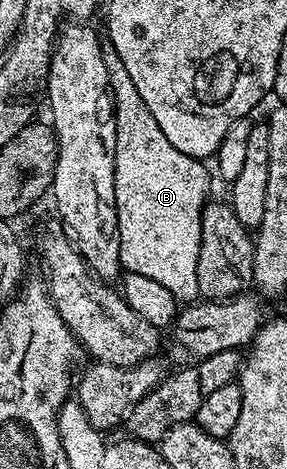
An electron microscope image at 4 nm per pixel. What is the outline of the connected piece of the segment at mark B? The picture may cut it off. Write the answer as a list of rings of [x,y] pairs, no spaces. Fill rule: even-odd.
[[[127,80],[125,87],[115,90],[115,100],[118,102],[118,120],[116,122],[116,174],[114,175],[114,195],[116,196],[116,210],[118,211],[118,235],[120,236],[120,263],[127,272],[138,272],[139,275],[146,275],[149,279],[162,284],[170,291],[170,295],[176,298],[180,303],[192,303],[197,300],[200,288],[198,287],[198,255],[200,254],[200,212],[204,209],[208,193],[208,169],[203,160],[191,157],[190,155],[182,155],[182,151],[178,151],[178,147],[174,147],[170,143],[170,139],[166,139],[166,135],[162,135],[162,131],[154,115],[150,113],[147,107],[142,103],[139,94],[132,81]]]

